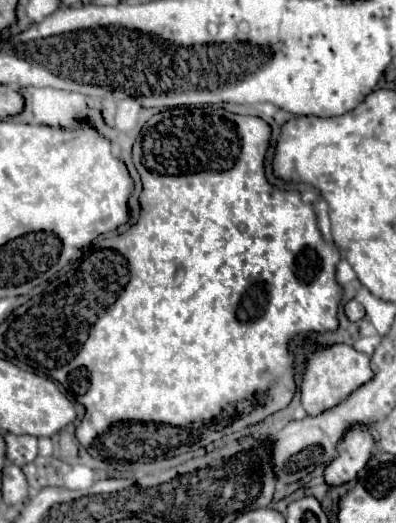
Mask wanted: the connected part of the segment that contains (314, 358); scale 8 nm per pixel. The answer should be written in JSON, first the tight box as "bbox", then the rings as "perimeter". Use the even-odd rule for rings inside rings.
{"bbox":[301,343,373,415],"perimeter":[[[345,343],[315,345],[307,355],[305,373],[301,381],[303,409],[309,415],[319,415],[321,411],[327,411],[329,407],[335,407],[337,403],[341,403],[341,399],[347,399],[351,391],[361,387],[361,383],[367,383],[371,377],[373,377],[373,371],[369,367],[369,357],[365,353],[355,351]]]}

